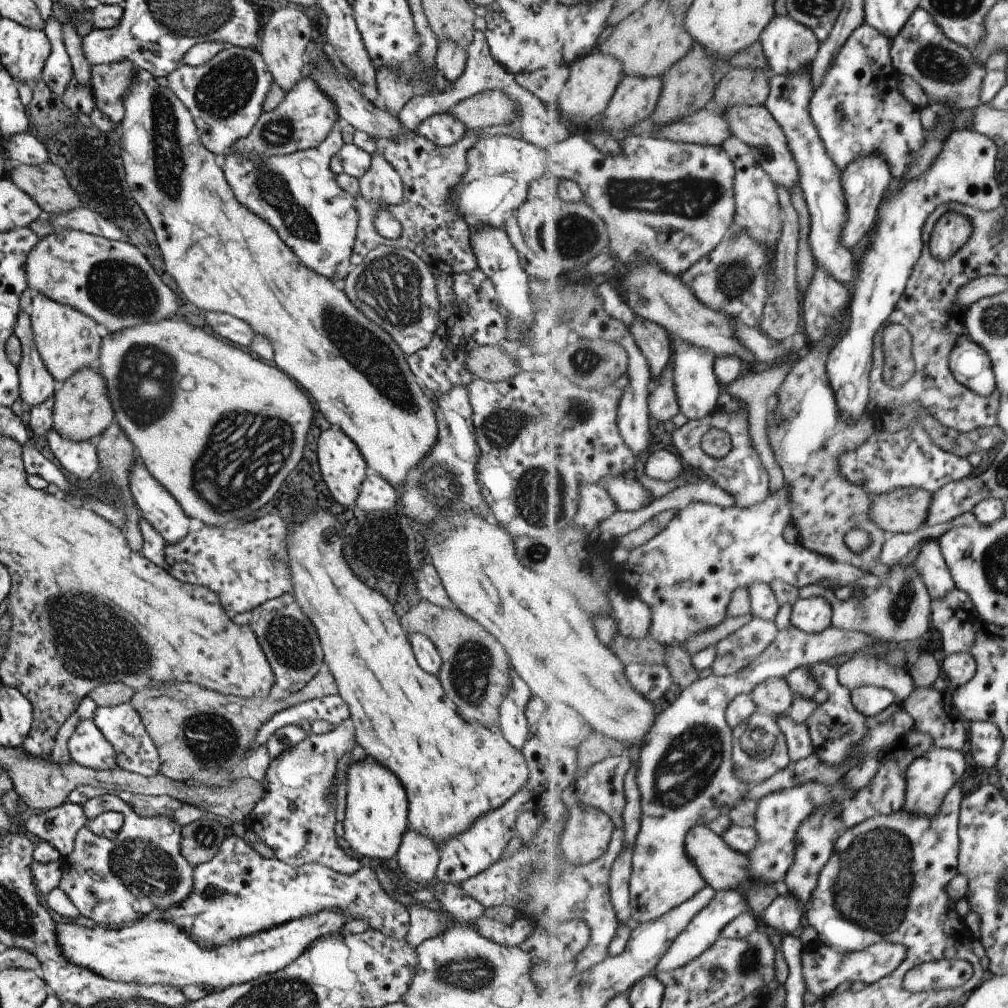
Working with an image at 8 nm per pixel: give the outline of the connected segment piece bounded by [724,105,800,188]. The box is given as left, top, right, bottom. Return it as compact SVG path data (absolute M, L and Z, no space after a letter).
M735 105L724 110L724 119L728 122L732 136L746 142L754 153L758 163L769 173L777 186L793 188L795 182L800 182L798 162L794 151L786 137L786 131L777 122L772 112L765 105L743 106Z

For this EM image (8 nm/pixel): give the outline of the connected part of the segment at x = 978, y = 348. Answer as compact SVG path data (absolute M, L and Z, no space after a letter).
M969 334L961 335L950 354L950 367L960 383L980 395L992 395L997 389L990 354Z

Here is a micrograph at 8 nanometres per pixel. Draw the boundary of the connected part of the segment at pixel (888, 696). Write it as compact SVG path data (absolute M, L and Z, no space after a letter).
M864 686L852 691L854 707L866 717L877 716L896 702L894 691L887 687Z

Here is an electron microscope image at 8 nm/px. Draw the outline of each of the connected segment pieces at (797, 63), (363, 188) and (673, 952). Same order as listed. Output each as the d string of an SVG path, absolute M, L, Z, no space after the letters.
M790 15L776 16L763 31L761 42L768 60L769 71L773 75L792 75L807 71L808 65L813 66L821 46L815 31L797 22Z
M381 154L370 155L367 172L358 178L358 194L367 202L396 205L402 199L400 176Z
M719 891L718 896L711 901L711 904L691 921L691 924L678 936L674 944L671 945L671 948L665 953L662 960L659 961L657 972L671 972L682 969L696 958L701 957L707 949L710 949L718 941L718 938L722 936L723 929L731 921L734 921L736 916L749 910L751 910L750 905L742 895L742 891Z

